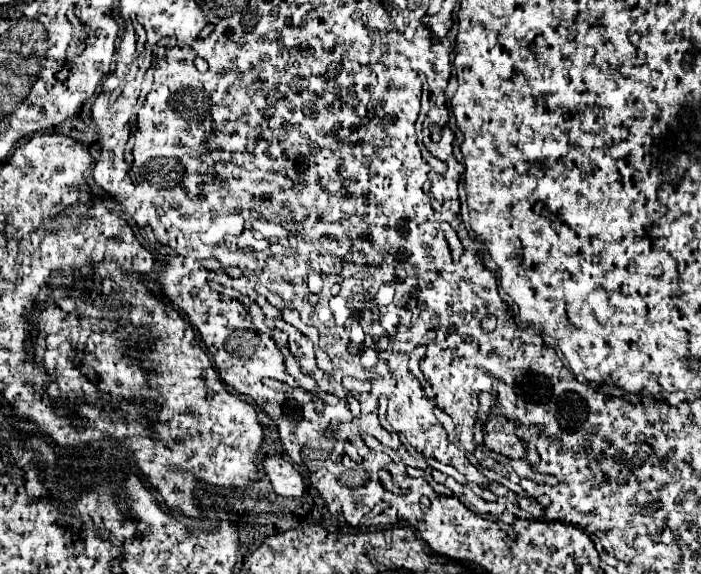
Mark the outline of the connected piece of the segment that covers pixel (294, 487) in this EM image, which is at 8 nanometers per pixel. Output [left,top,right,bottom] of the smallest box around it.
[264,455,306,497]

